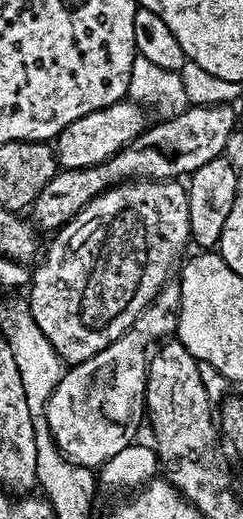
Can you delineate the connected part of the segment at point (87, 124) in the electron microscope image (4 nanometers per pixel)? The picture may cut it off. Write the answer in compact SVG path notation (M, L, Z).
M125 100L74 120L74 124L70 124L54 139L57 163L65 170L81 170L105 162L124 147L133 145L136 137L144 133L146 129L144 114L146 114L145 107L131 100Z

